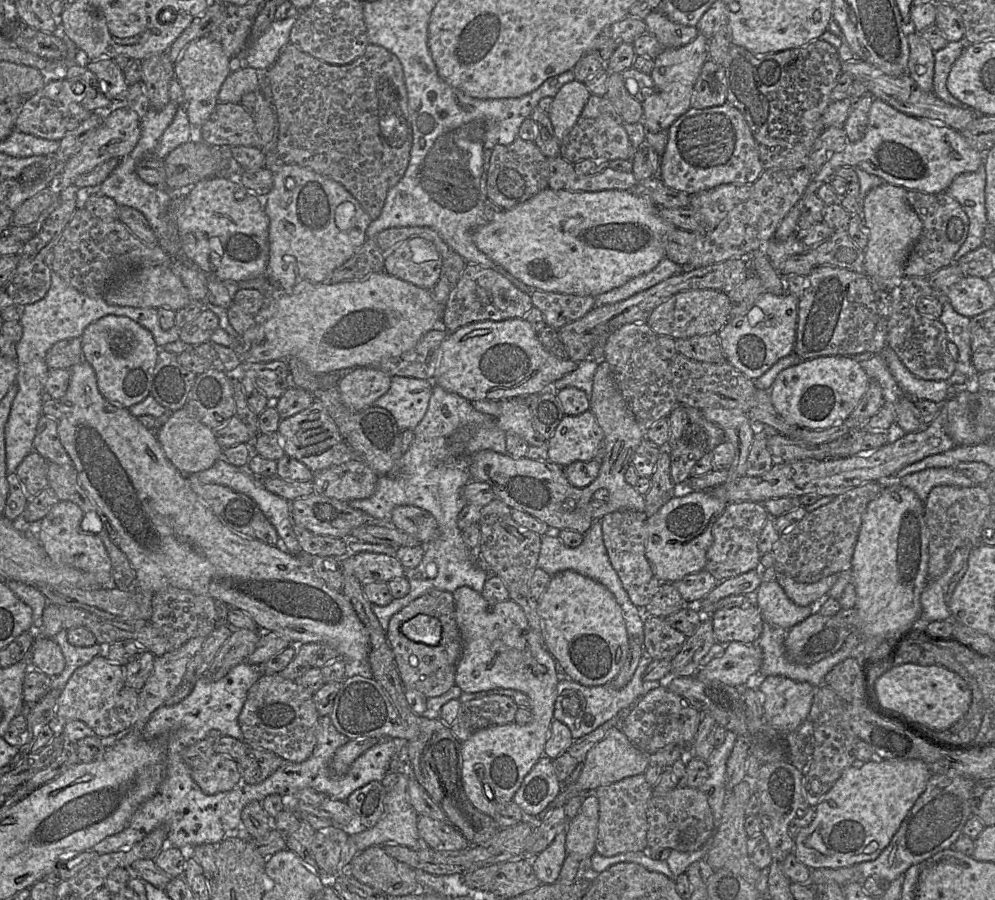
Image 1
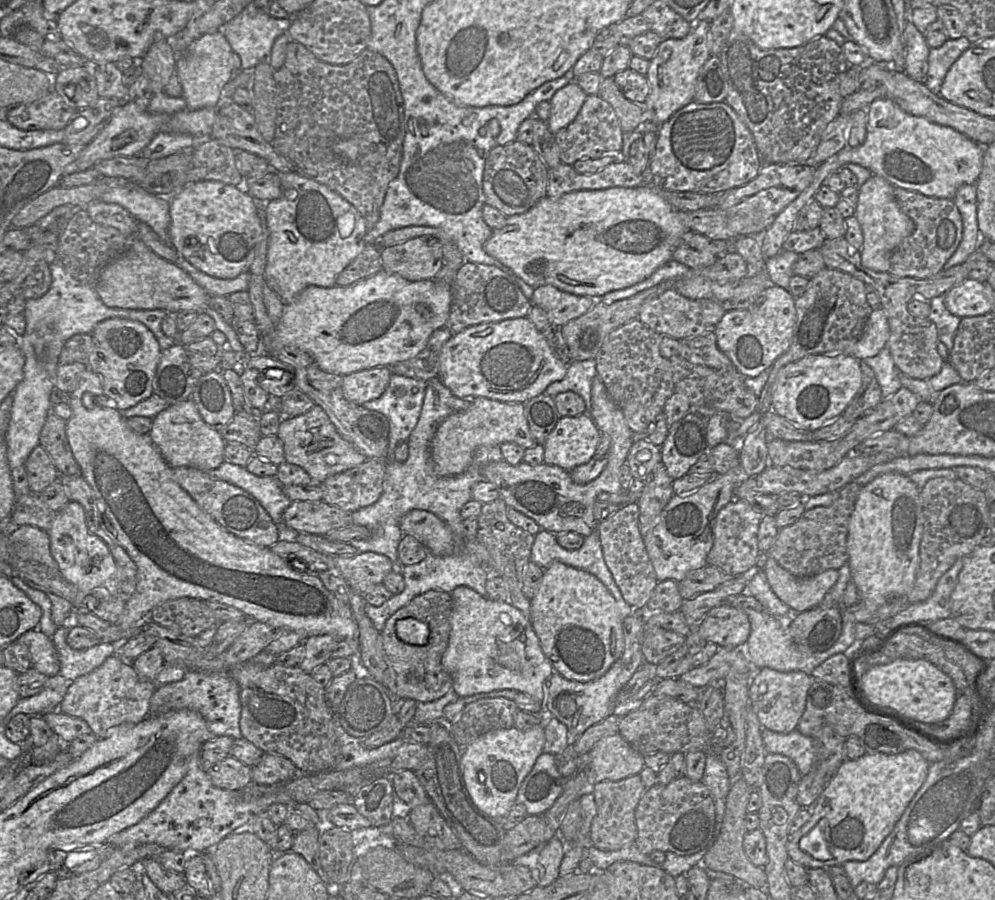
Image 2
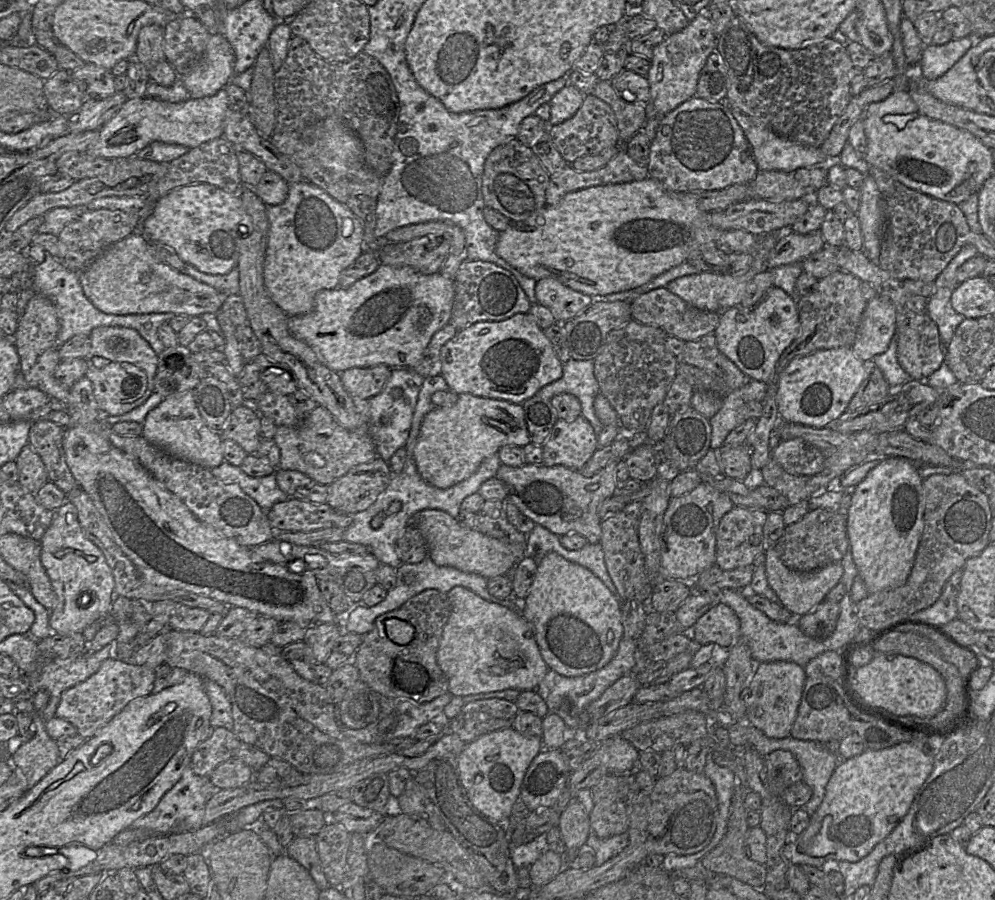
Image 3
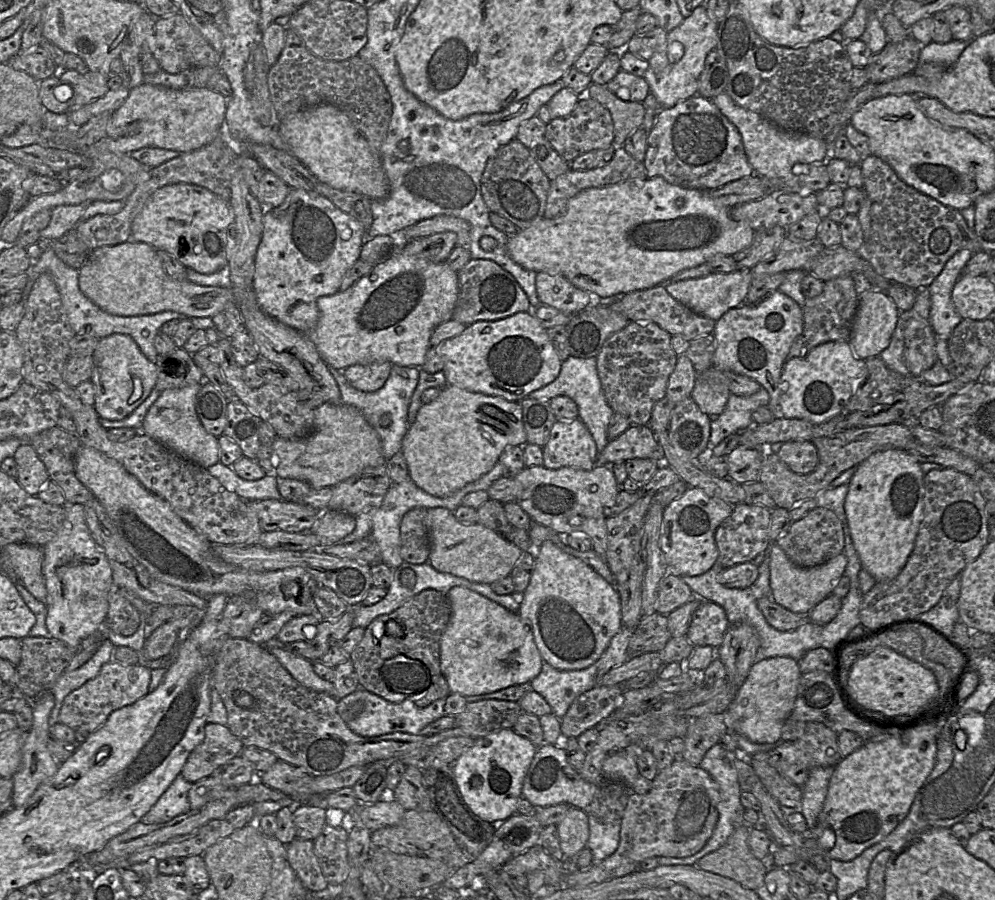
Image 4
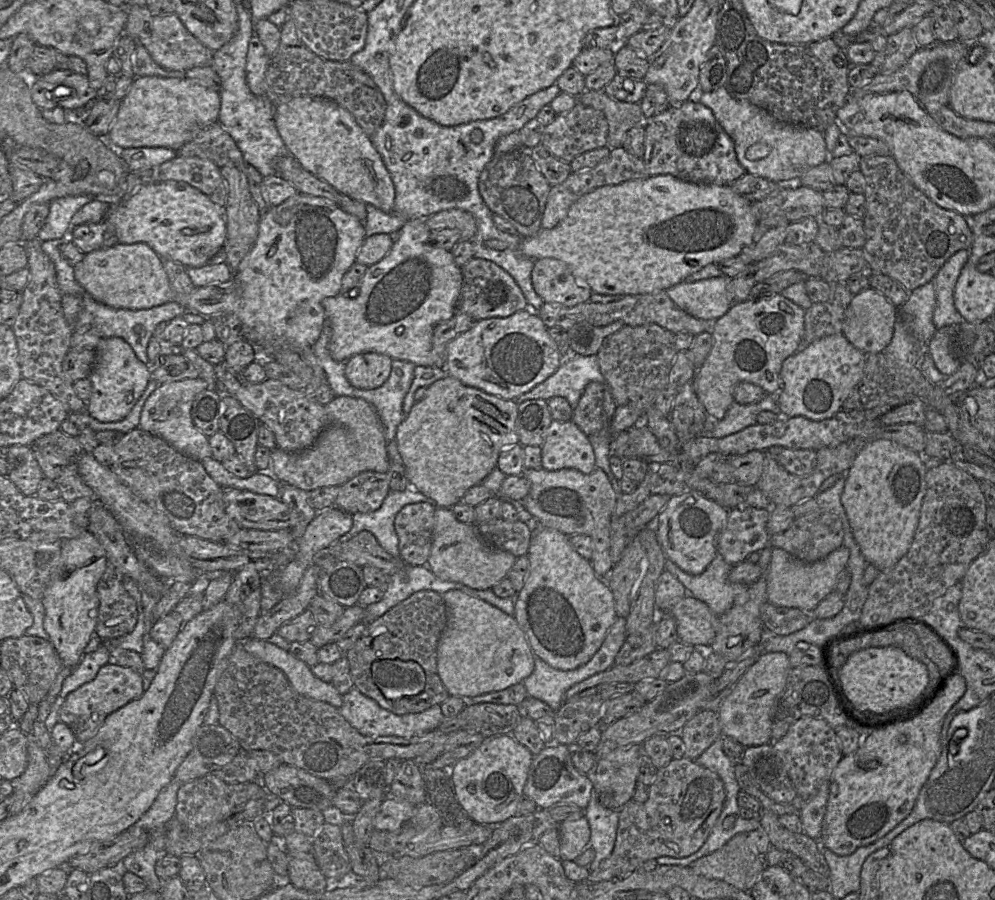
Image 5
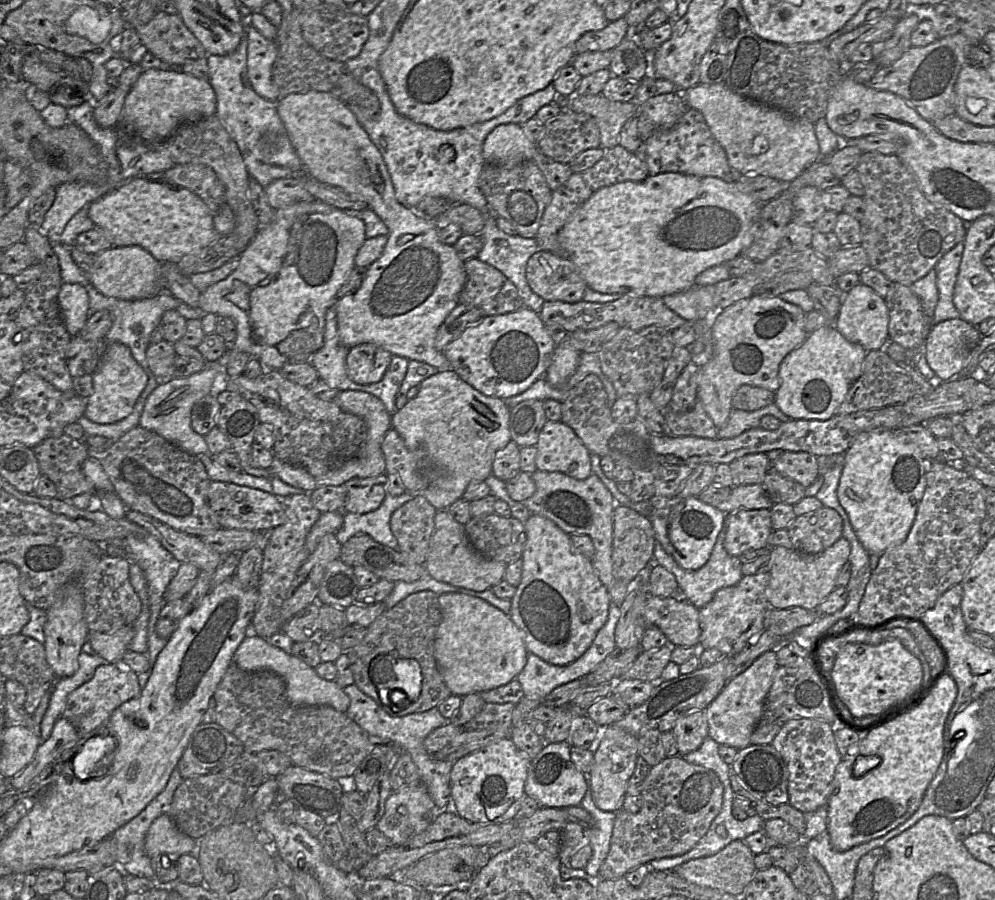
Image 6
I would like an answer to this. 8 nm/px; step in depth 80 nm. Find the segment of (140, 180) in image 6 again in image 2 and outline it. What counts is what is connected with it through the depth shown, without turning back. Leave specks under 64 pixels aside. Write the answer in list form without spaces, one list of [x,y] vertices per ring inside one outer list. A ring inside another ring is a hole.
[[[214,180],[186,184],[169,199],[170,238],[178,255],[207,275],[233,279],[248,272],[262,232],[258,202],[236,186]]]

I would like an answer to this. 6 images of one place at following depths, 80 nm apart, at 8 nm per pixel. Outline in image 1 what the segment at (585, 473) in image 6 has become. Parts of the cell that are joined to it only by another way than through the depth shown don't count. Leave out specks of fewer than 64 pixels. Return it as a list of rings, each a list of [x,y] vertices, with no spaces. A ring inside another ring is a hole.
[[[590,410],[577,416],[564,415],[547,441],[548,461],[561,467],[575,461],[589,462],[603,439],[604,432]]]

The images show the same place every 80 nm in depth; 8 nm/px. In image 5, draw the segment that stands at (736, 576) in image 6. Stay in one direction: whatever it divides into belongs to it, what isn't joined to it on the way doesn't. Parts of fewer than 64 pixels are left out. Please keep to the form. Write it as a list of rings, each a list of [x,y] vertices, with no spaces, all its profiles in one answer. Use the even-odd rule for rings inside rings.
[[[718,552],[699,575],[684,572],[669,559],[665,562],[665,569],[684,585],[688,595],[706,603],[716,616],[724,614],[734,605],[743,605],[749,599],[749,585],[732,583],[728,579],[732,566]]]

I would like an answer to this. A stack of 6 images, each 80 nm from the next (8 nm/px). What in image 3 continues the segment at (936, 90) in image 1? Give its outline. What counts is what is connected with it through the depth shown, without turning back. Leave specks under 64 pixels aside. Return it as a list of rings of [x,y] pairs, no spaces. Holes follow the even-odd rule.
[[[972,37],[952,39],[943,45],[925,45],[921,61],[907,68],[907,76],[934,80],[944,75],[975,43]]]

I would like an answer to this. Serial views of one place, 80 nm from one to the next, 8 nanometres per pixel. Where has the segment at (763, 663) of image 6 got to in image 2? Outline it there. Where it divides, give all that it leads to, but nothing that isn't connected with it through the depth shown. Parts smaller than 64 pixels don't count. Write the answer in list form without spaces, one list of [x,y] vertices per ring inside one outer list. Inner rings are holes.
[[[767,667],[759,669],[748,689],[748,696],[761,726],[781,734],[795,730],[805,710],[807,692],[813,681],[811,675],[801,671],[780,672]]]

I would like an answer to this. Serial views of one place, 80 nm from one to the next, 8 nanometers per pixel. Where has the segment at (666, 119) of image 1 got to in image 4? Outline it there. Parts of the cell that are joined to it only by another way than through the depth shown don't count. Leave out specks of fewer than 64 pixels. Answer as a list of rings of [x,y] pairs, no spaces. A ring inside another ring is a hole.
[[[700,5],[683,22],[667,34],[666,42],[648,60],[644,78],[662,108],[671,108],[678,102],[698,95],[698,79],[704,69],[706,57],[716,49],[717,22],[709,15],[706,6]]]

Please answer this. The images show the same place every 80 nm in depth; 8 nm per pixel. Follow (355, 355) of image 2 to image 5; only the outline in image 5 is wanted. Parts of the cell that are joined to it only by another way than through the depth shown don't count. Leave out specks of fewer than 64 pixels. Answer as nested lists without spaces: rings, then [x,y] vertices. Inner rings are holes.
[[[412,219],[407,221],[394,237],[394,243],[388,254],[379,262],[368,266],[357,286],[358,295],[350,298],[348,294],[337,294],[333,297],[326,297],[322,300],[325,311],[325,319],[331,327],[331,338],[329,342],[329,352],[331,357],[338,362],[345,363],[349,358],[361,353],[379,353],[389,356],[391,359],[403,360],[414,363],[416,366],[432,367],[434,360],[432,355],[432,335],[434,328],[442,322],[449,320],[457,312],[457,302],[462,289],[462,272],[453,258],[451,251],[433,246],[429,237],[431,230],[425,224],[425,219]]]

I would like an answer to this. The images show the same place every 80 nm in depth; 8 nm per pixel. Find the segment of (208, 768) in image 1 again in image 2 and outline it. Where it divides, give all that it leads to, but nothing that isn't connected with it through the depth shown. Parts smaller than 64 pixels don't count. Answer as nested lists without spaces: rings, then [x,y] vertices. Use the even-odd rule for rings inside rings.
[[[230,755],[213,765],[207,774],[213,785],[221,789],[241,790],[252,783],[252,767]]]

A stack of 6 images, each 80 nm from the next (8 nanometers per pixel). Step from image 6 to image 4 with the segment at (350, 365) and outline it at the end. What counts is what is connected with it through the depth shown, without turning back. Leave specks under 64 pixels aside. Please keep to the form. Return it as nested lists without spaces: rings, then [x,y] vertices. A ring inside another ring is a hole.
[[[389,362],[351,365],[342,370],[348,383],[362,392],[375,392],[385,384],[391,372]]]

